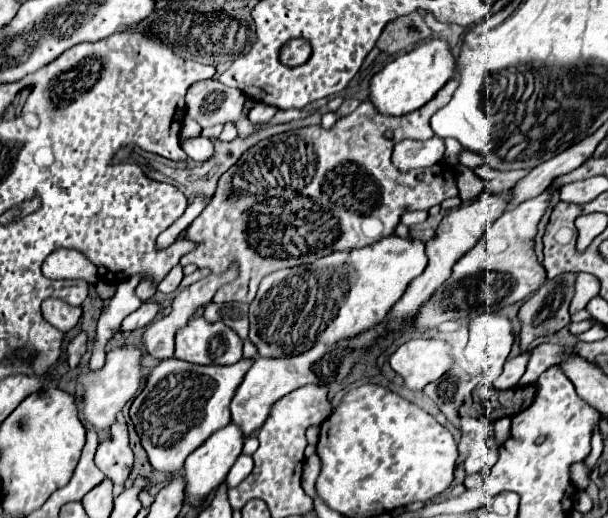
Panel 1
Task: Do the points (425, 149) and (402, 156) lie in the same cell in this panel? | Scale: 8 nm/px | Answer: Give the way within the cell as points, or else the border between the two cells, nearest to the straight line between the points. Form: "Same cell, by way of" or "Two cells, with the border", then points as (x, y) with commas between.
Same cell, by way of (414, 161)

